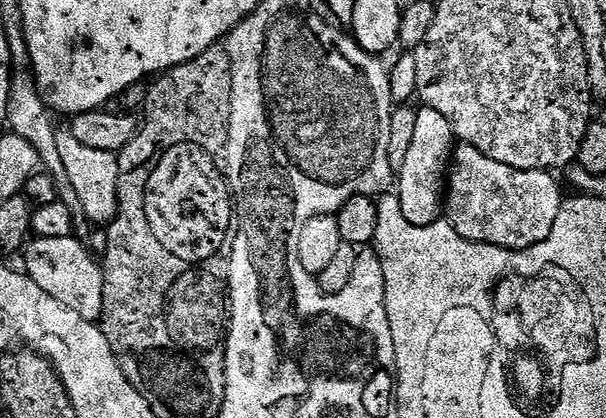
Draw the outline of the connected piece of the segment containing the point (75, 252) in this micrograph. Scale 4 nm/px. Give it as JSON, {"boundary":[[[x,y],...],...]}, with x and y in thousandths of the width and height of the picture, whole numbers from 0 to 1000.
{"boundary":[[[124,562],[109,569],[59,569],[38,596],[38,648],[83,713],[96,713],[102,732],[116,732],[122,751],[135,751],[135,761],[158,770],[172,746],[172,656],[167,634],[139,596],[139,584],[125,574]]]}

